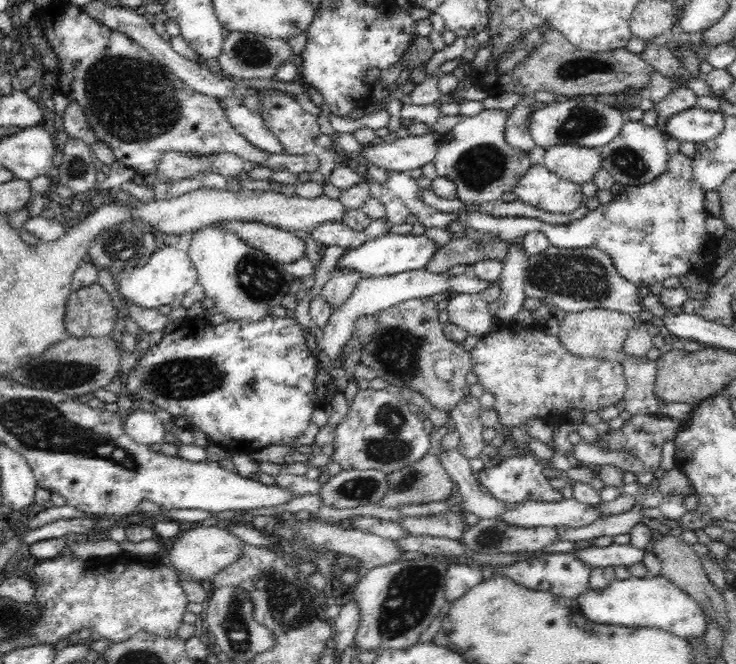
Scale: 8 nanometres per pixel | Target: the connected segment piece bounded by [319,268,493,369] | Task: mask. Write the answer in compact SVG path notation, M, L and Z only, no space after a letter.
M425 268L420 271L401 272L392 276L361 277L360 282L352 292L352 296L340 308L331 312L328 325L320 333L319 348L323 350L322 354L327 359L327 365L330 369L340 366L343 360L343 348L345 344L348 344L350 336L356 330L356 322L360 317L376 314L378 311L386 310L408 299L430 297L440 292L452 291L452 294L481 293L492 283L476 278L471 272L448 277L447 273L433 273Z

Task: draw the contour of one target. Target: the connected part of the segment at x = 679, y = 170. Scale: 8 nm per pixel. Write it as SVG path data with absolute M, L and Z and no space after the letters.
M680 151L670 155L666 170L657 179L642 186L623 186L612 202L589 210L580 220L565 225L552 225L535 218L492 216L480 212L471 212L467 216L444 214L424 205L420 199L422 190L417 180L409 176L409 171L387 173L385 186L408 205L410 212L426 228L446 228L454 219L460 219L466 226L493 236L502 245L516 242L528 232L543 232L549 243L558 248L594 246L608 253L618 272L638 287L649 287L654 282L688 274L696 274L704 279L712 273L716 262L712 235L706 229L710 215L708 204L705 204L708 191L704 191L695 180L693 158Z

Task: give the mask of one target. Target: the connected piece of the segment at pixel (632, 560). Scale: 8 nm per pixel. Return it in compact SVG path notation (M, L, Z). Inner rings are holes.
M611 544L607 548L590 546L573 554L593 568L607 568L625 566L630 567L634 564L643 563L645 550L627 544Z

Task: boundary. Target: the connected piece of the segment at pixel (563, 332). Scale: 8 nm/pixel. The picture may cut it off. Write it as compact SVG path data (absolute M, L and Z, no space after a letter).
M605 308L567 313L559 317L558 338L570 352L578 353L579 356L610 357L612 359L615 359L619 352L623 352L624 342L636 321L634 316Z

